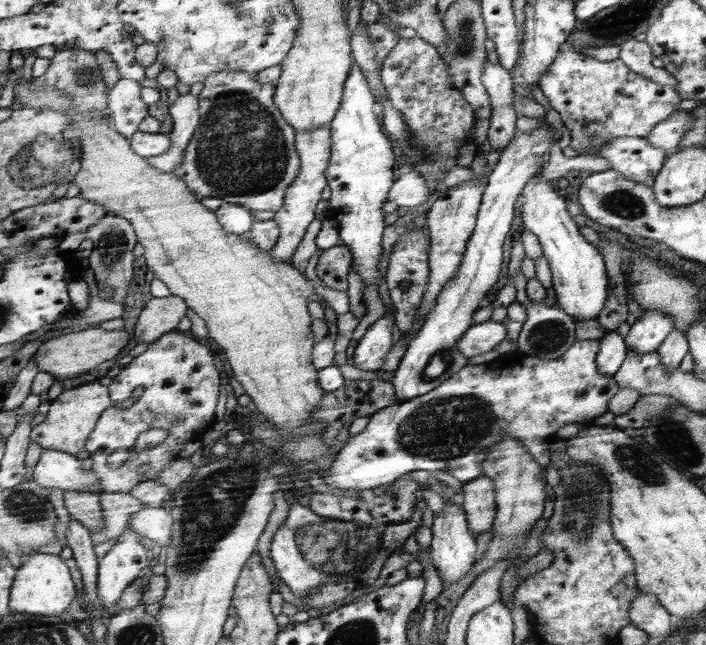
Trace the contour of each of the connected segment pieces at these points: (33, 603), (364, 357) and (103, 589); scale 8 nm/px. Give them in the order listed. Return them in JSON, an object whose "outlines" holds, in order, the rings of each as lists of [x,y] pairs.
{"outlines":[[[[36,551],[17,562],[18,567],[9,594],[12,612],[60,617],[60,614],[64,614],[70,608],[74,596],[77,595],[76,586],[72,582],[68,566],[59,555]]],[[[396,310],[386,312],[367,329],[353,354],[354,366],[360,370],[376,371],[382,368],[394,346],[392,327],[395,326]]],[[[127,530],[120,536],[120,542],[98,559],[97,595],[100,604],[114,616],[118,610],[117,602],[128,588],[149,569],[148,550],[140,542],[140,534]]]]}

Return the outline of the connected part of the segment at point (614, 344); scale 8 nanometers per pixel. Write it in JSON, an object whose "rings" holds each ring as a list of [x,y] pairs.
{"rings":[[[617,330],[606,332],[599,341],[599,354],[596,360],[598,368],[604,375],[613,377],[624,362],[629,346],[625,337]]]}

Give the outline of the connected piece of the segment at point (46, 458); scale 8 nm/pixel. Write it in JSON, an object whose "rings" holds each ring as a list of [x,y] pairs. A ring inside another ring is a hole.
{"rings":[[[42,449],[41,457],[34,467],[34,481],[44,488],[58,488],[66,491],[87,492],[100,478],[90,468],[82,468],[82,461],[76,455],[62,450]]]}

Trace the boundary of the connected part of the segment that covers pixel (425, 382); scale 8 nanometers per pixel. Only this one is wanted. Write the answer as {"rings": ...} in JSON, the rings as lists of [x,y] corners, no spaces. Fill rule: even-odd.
{"rings":[[[547,122],[544,126],[546,127],[540,127],[534,132],[520,132],[520,135],[501,152],[496,167],[487,176],[481,213],[475,222],[474,234],[468,240],[458,275],[438,296],[434,310],[424,319],[418,335],[408,343],[406,354],[391,380],[399,402],[406,402],[434,391],[469,364],[469,358],[459,349],[459,340],[473,325],[472,316],[482,306],[482,298],[500,280],[505,255],[504,242],[516,214],[514,204],[531,178],[546,164],[552,146],[562,138],[560,130],[554,135],[554,130]]]}

